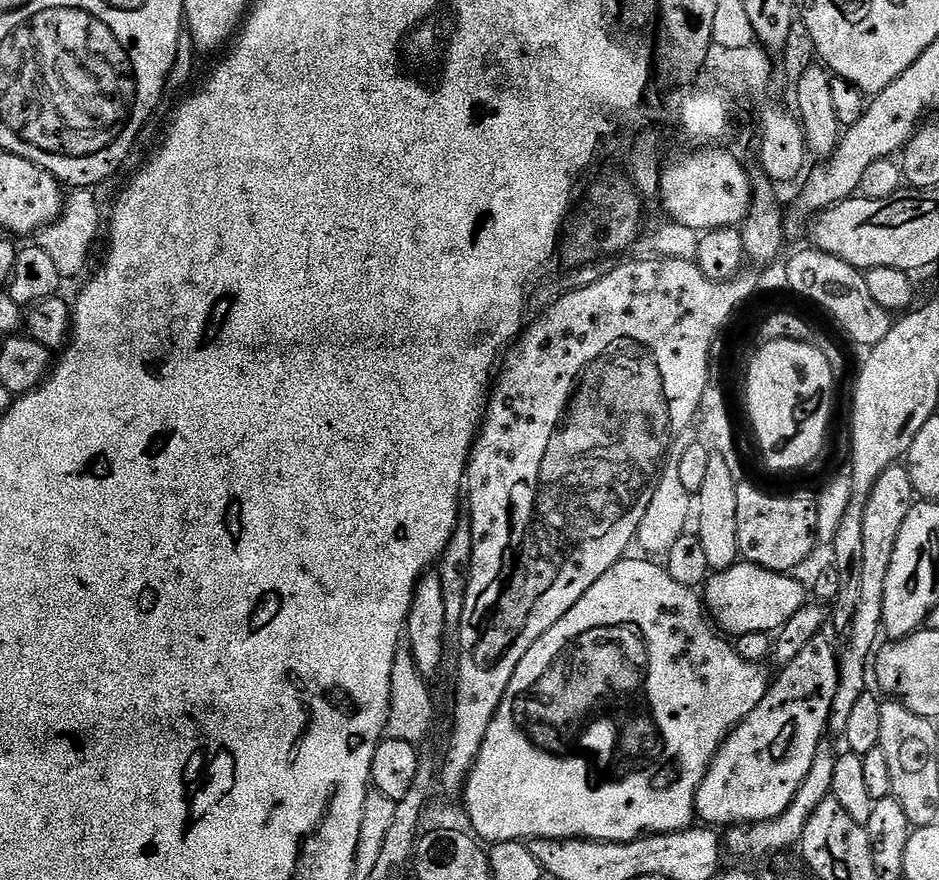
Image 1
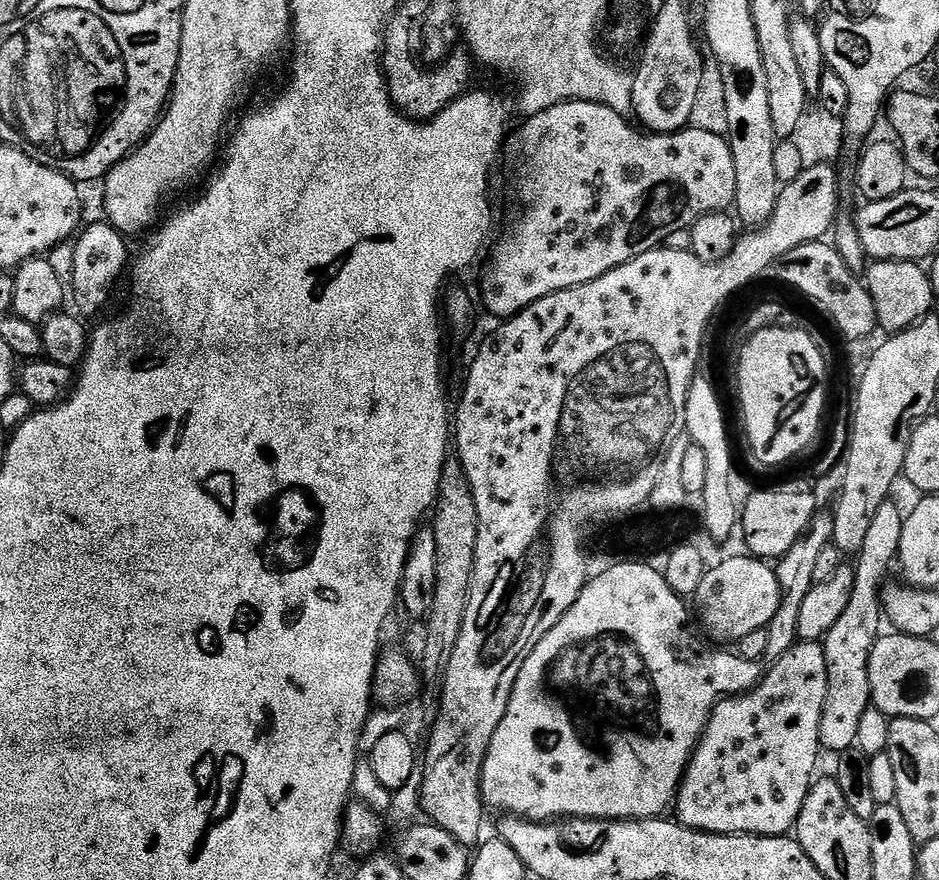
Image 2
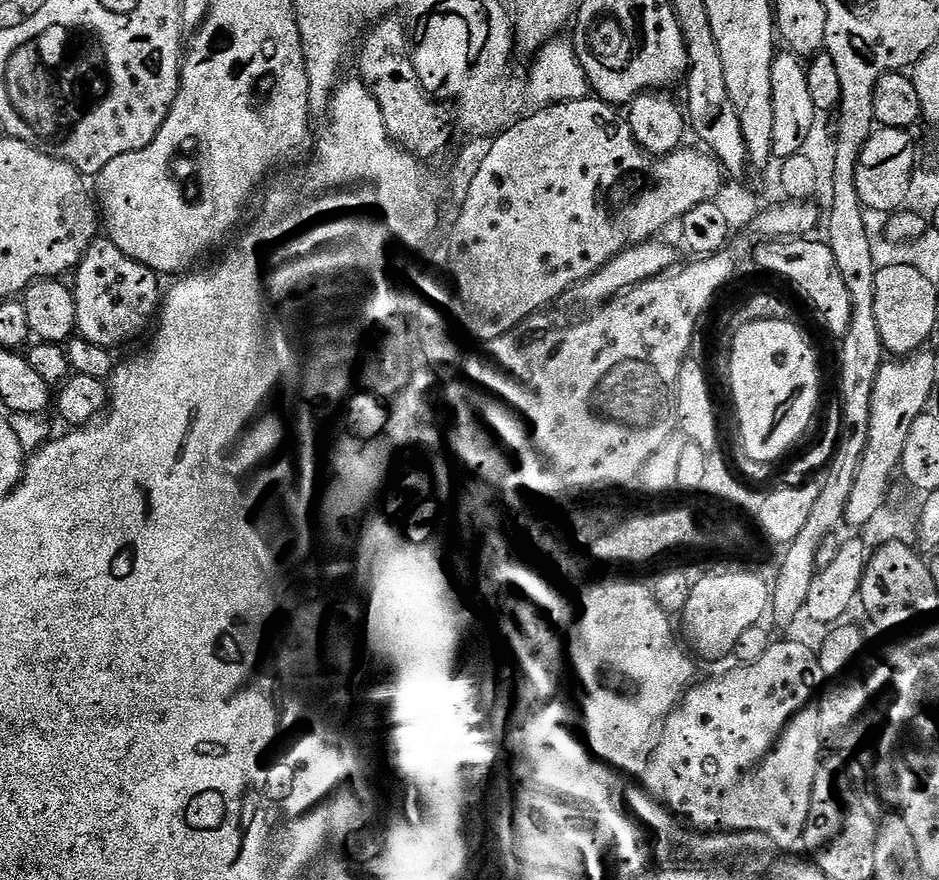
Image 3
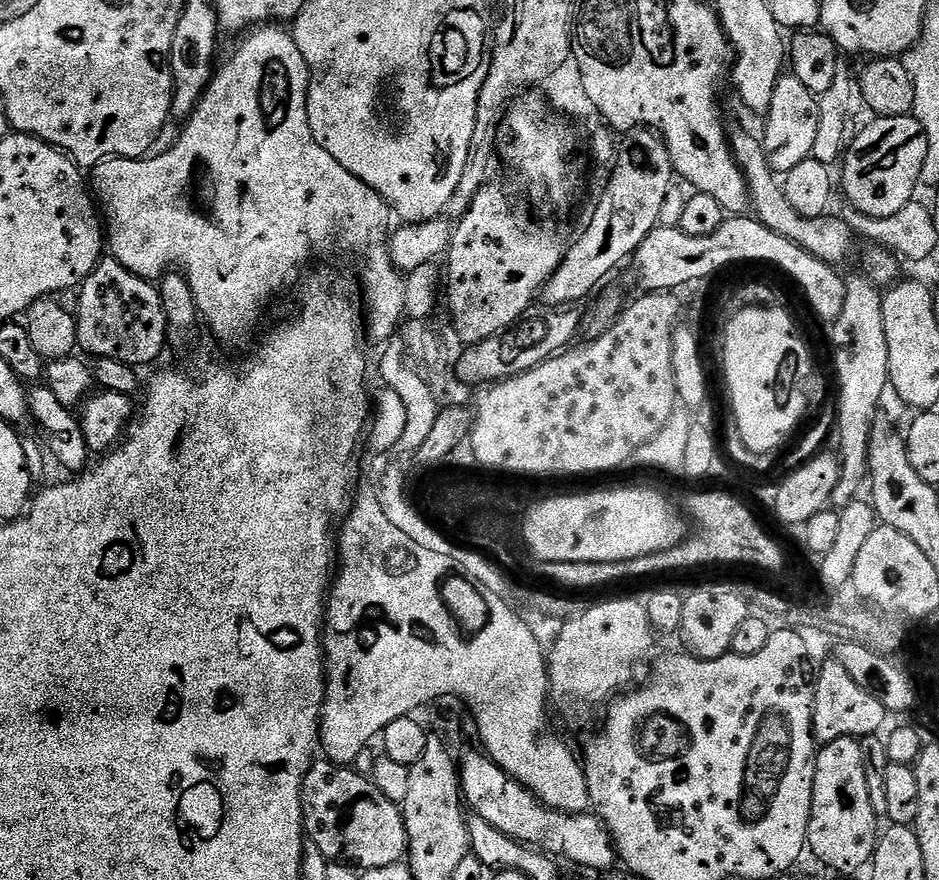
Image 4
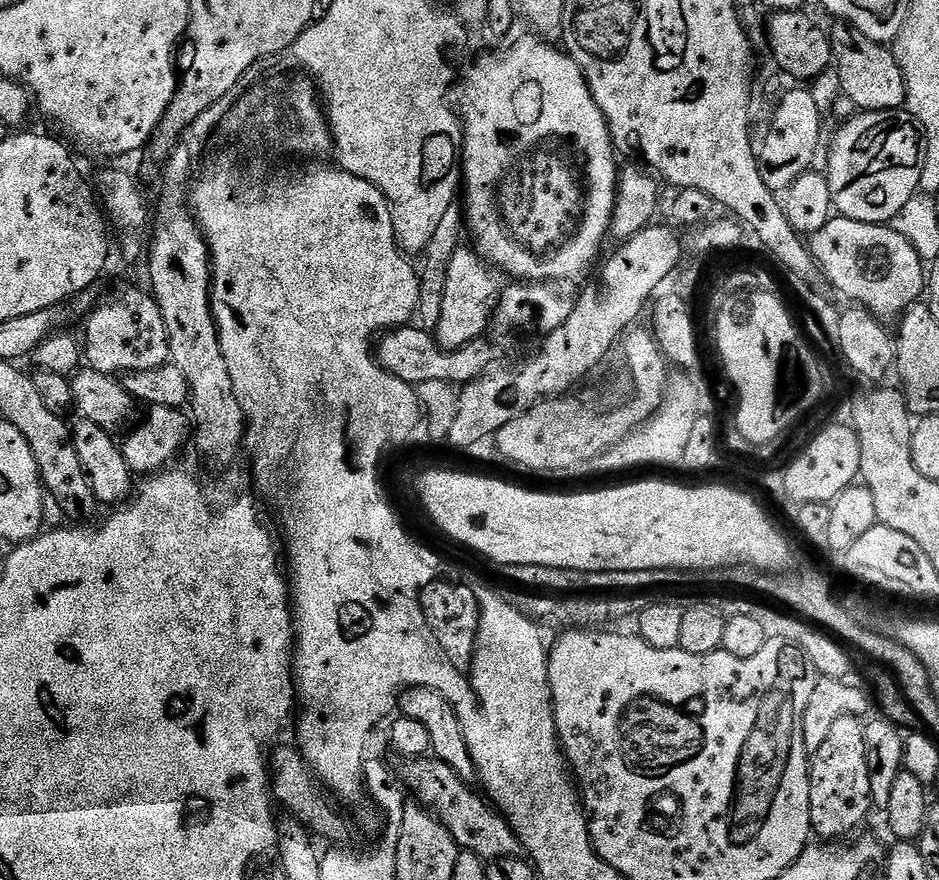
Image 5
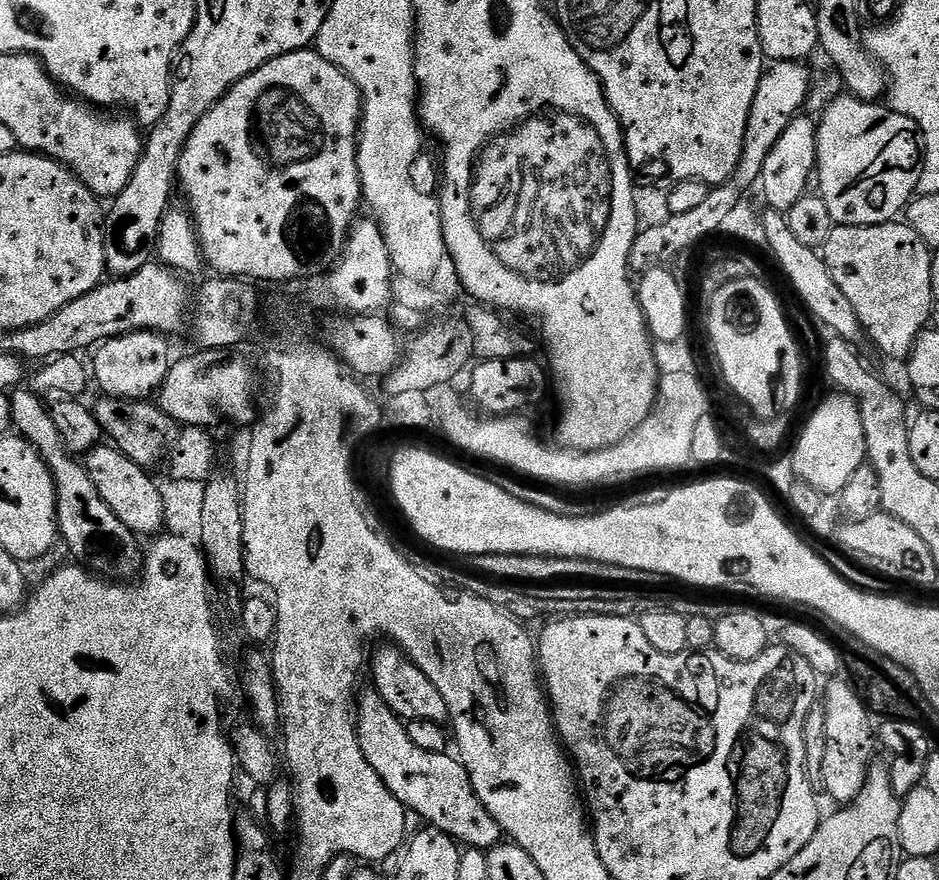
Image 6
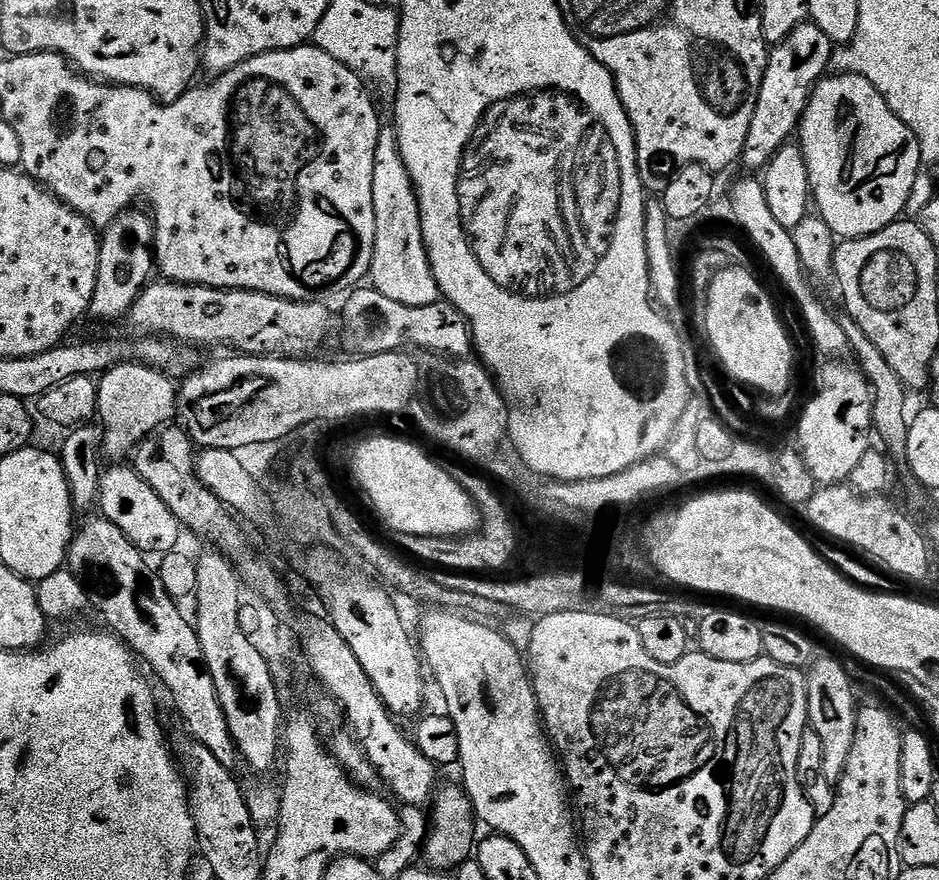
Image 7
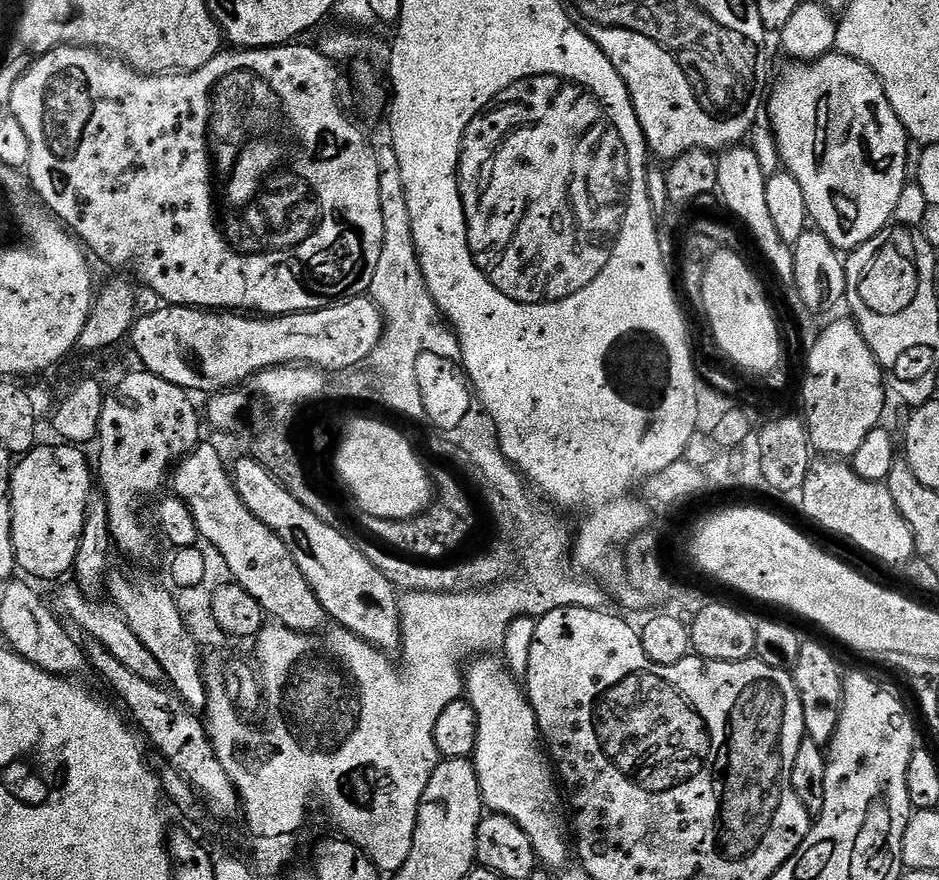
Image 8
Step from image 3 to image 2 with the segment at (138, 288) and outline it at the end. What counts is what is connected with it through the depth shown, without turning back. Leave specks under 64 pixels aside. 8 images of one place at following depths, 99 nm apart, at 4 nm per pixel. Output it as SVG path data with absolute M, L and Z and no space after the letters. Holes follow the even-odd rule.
M101 220L101 222L96 222L92 225L90 224L91 223L83 227L83 230L77 235L73 243L74 276L70 287L71 299L72 296L76 299L77 306L81 308L79 311L83 313L85 317L96 316L107 306L108 299L111 298L112 291L116 288L115 283L119 280L123 272L125 275L130 262L130 256L128 260L128 246L126 244L128 242L123 233L117 231L117 229L106 220Z

